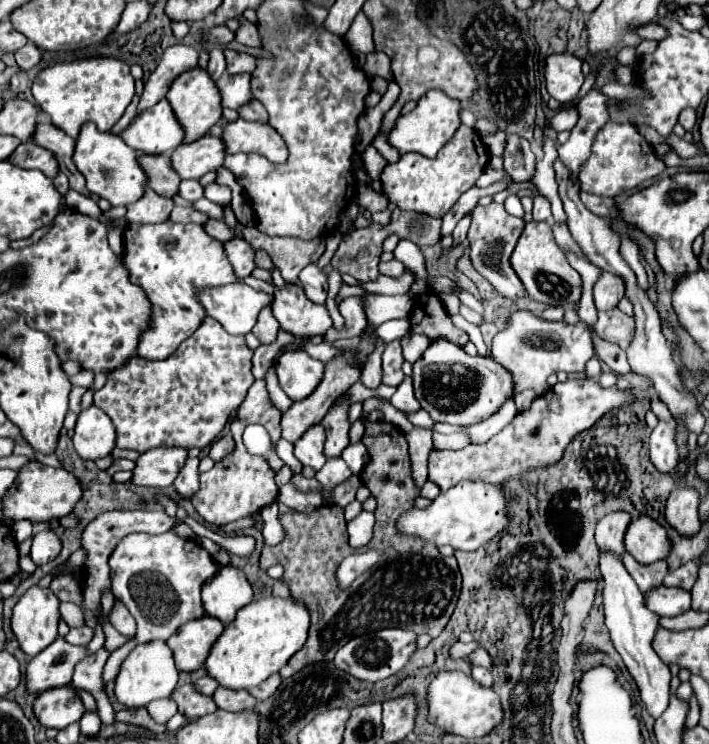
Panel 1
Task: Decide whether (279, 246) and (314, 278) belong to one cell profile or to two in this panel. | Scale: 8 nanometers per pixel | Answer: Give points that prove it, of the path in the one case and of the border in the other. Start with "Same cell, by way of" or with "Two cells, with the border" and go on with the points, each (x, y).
Two cells, with the border (300, 284), (299, 274), (301, 273), (301, 270), (303, 270), (303, 268), (305, 268), (305, 266), (308, 266), (310, 263), (315, 263)

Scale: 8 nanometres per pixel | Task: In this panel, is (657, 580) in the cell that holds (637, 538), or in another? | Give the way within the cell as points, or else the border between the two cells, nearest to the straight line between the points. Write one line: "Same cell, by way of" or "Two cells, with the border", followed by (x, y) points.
Two cells, with the border (624, 551), (632, 554), (637, 559), (637, 562), (640, 563), (650, 564), (664, 560)

